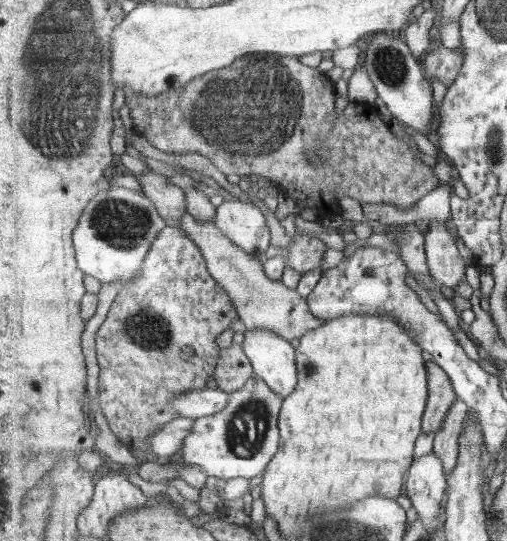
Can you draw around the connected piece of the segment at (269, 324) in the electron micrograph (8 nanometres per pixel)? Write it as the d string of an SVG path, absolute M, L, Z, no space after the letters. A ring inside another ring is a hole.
M187 212L182 217L180 228L202 247L202 255L206 256L210 273L233 297L233 303L237 307L240 320L244 323L244 329L249 331L269 329L272 334L290 342L293 339L300 340L308 331L318 329L324 324L323 319L311 312L307 299L302 297L297 289L286 287L281 280L270 279L265 273L262 261L228 239L214 221L198 223L196 217Z

